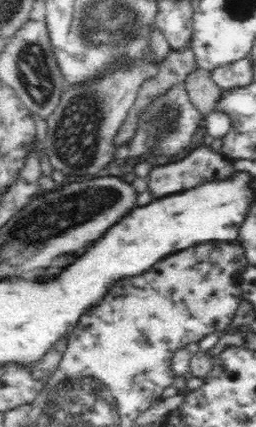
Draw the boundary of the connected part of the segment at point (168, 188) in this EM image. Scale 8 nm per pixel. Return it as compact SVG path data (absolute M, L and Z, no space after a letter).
M206 144L195 148L188 156L180 161L168 163L166 165L152 166L150 174L147 176L148 190L157 198L173 194L173 192L183 192L189 188L195 188L199 184L215 182L215 180L227 180L237 174L235 166L225 155L213 152Z

